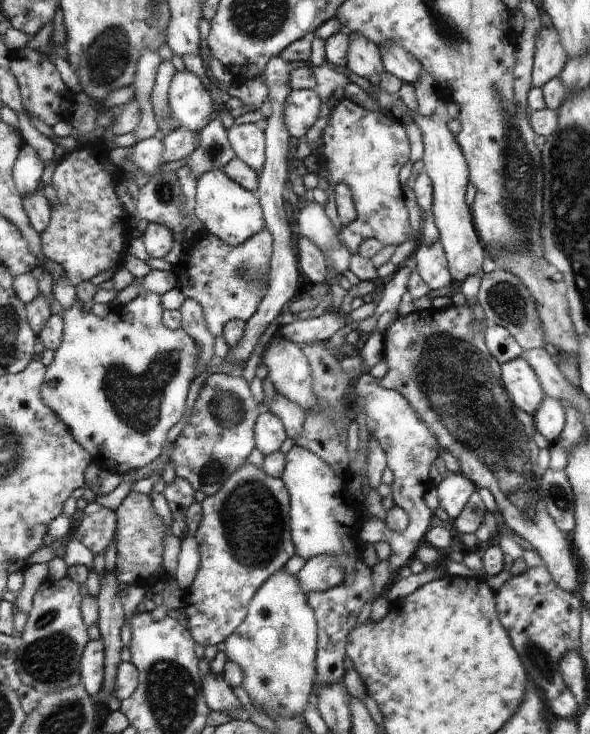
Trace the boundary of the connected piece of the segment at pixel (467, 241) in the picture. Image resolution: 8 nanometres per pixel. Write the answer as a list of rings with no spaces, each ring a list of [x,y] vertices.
[[[444,109],[432,114],[432,116],[420,116],[420,120],[414,122],[422,131],[424,145],[423,171],[432,180],[432,216],[434,224],[438,228],[440,244],[444,249],[448,271],[458,286],[468,276],[474,276],[482,270],[482,262],[487,257],[486,248],[481,244],[474,226],[471,209],[466,204],[466,186],[470,182],[468,178],[468,162],[456,142],[456,136],[452,134],[448,126],[449,118]]]

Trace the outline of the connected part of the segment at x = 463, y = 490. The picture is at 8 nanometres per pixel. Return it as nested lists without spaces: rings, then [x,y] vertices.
[[[446,473],[437,486],[438,502],[435,503],[435,505],[442,508],[450,519],[455,519],[462,510],[464,510],[468,498],[470,498],[476,490],[478,490],[478,488],[462,473]]]

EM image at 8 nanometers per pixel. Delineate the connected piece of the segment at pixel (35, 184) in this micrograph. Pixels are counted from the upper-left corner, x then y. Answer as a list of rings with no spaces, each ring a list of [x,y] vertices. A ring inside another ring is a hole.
[[[26,143],[15,166],[14,176],[21,195],[30,196],[39,191],[46,162],[34,146]]]

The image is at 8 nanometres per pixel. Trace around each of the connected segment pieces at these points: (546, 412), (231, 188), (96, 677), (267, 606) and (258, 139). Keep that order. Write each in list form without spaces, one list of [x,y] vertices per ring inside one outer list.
[[[548,397],[540,405],[539,412],[535,416],[536,426],[540,430],[540,434],[549,442],[557,441],[560,433],[566,426],[566,412],[562,401]]]
[[[223,169],[208,170],[197,178],[195,198],[194,213],[198,220],[210,234],[217,236],[230,246],[244,244],[255,234],[260,233],[260,230],[263,230],[266,225],[258,196],[228,178]]]
[[[99,638],[92,639],[84,649],[83,656],[83,683],[88,694],[95,697],[102,692],[104,686],[104,661],[106,660],[106,652],[104,644]]]
[[[278,570],[276,578],[252,598],[247,615],[244,626],[230,634],[224,646],[227,660],[236,662],[244,672],[242,688],[251,702],[274,714],[284,718],[303,714],[315,693],[316,620],[297,576]]]
[[[256,123],[232,125],[227,137],[236,157],[246,162],[252,170],[260,172],[265,163],[264,131]]]

